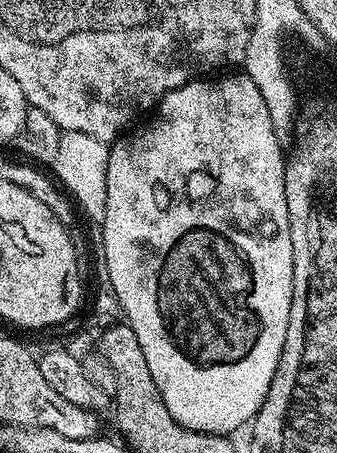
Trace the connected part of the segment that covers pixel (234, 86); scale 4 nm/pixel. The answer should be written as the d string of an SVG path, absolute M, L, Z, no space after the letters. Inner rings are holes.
M222 74L217 78L195 78L188 81L184 86L173 88L171 92L167 92L158 101L156 105L158 117L151 124L146 124L143 128L135 127L110 144L110 153L108 154L108 206L100 225L102 252L106 255L107 278L105 279L114 289L116 298L119 299L121 315L124 317L125 323L129 324L136 334L136 342L140 342L140 350L144 350L144 359L148 361L148 370L152 374L152 382L156 382L156 390L160 390L160 398L164 398L164 406L168 406L168 414L172 414L172 418L176 418L176 422L180 422L180 426L184 426L188 430L217 432L219 434L229 434L236 430L242 422L253 421L254 417L258 415L260 406L266 401L268 386L276 374L276 366L280 362L280 354L284 350L284 334L288 334L288 314L292 310L292 274L294 273L294 267L292 266L292 234L288 222L288 198L284 198L284 174L286 173L287 157L282 156L282 144L278 141L281 139L279 133L274 131L272 118L268 114L267 95L260 90L260 86L256 86L256 82L252 82L250 76L245 74L230 75L234 74Z

